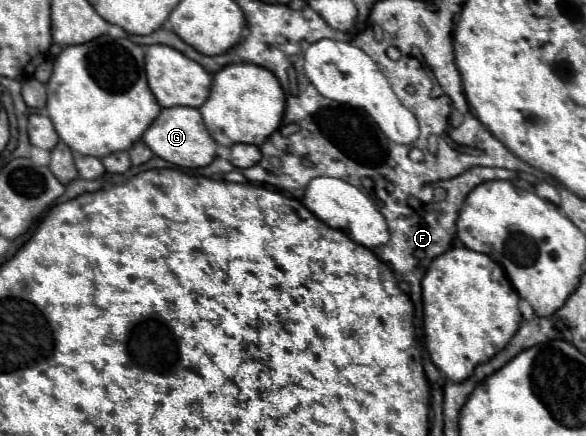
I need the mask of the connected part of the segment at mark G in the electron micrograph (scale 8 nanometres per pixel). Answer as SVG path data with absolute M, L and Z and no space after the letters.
M168 107L154 119L154 123L144 131L142 141L164 161L174 163L178 167L196 169L206 167L216 157L216 141L208 133L202 115L194 107Z

